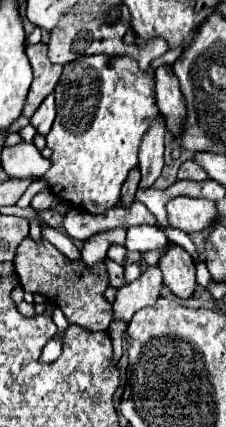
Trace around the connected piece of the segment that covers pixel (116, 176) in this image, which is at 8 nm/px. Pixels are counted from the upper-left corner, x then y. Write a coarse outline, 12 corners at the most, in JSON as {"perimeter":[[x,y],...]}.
{"perimeter":[[131,57],[63,67],[49,187],[99,215],[159,113]]}

